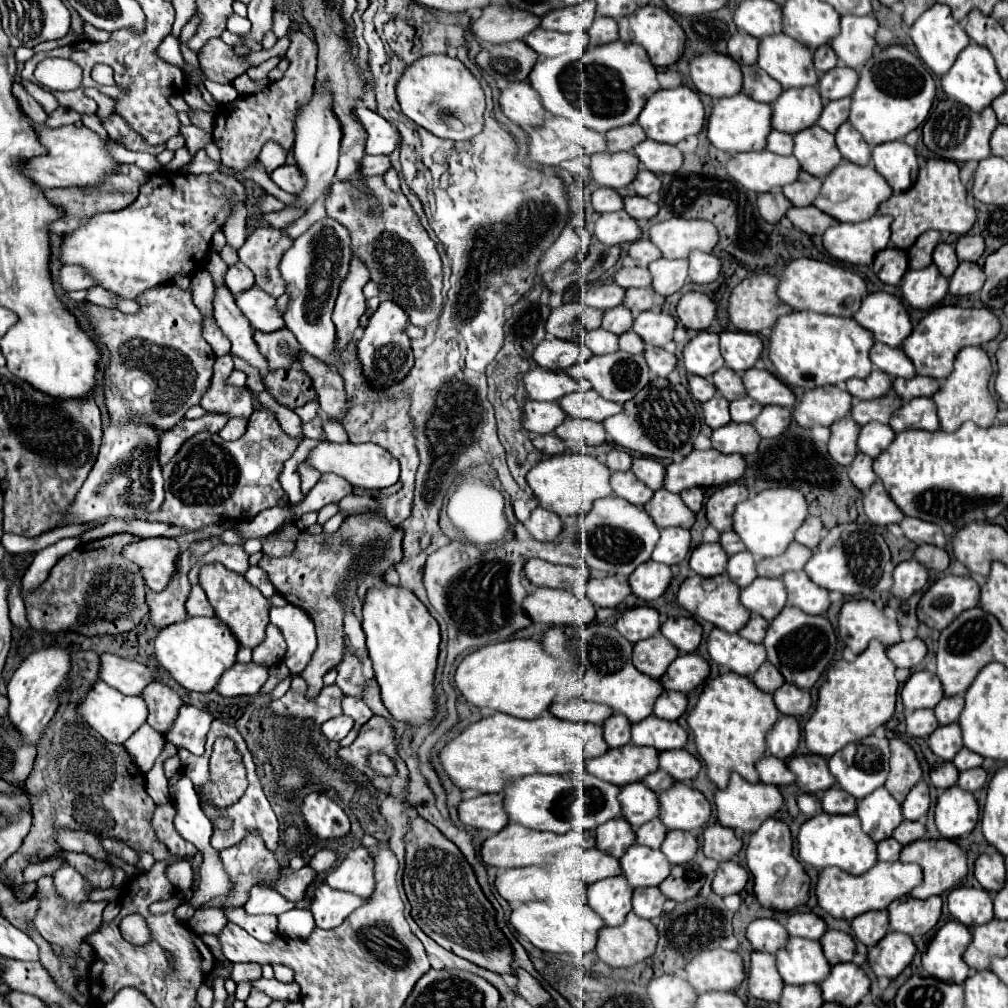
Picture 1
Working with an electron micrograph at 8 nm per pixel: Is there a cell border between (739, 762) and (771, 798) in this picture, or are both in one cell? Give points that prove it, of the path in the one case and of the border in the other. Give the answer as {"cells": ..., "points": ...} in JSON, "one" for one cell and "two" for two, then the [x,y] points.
{"cells":"two","points":[[718,789],[725,789],[728,786],[732,773],[740,774],[743,778],[746,778],[749,782],[752,782],[753,784],[761,783]]}

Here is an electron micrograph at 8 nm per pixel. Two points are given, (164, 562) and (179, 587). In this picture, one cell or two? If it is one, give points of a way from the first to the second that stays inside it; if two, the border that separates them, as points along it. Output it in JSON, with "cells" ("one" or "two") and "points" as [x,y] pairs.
{"cells":"two","points":[[149,590],[155,592],[162,592],[171,583],[173,576],[176,574],[176,563],[182,551]]}

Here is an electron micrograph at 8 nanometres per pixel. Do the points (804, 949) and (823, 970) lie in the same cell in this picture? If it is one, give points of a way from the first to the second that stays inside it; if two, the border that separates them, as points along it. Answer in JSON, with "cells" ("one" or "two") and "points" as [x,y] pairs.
{"cells":"one","points":[[821,966]]}

